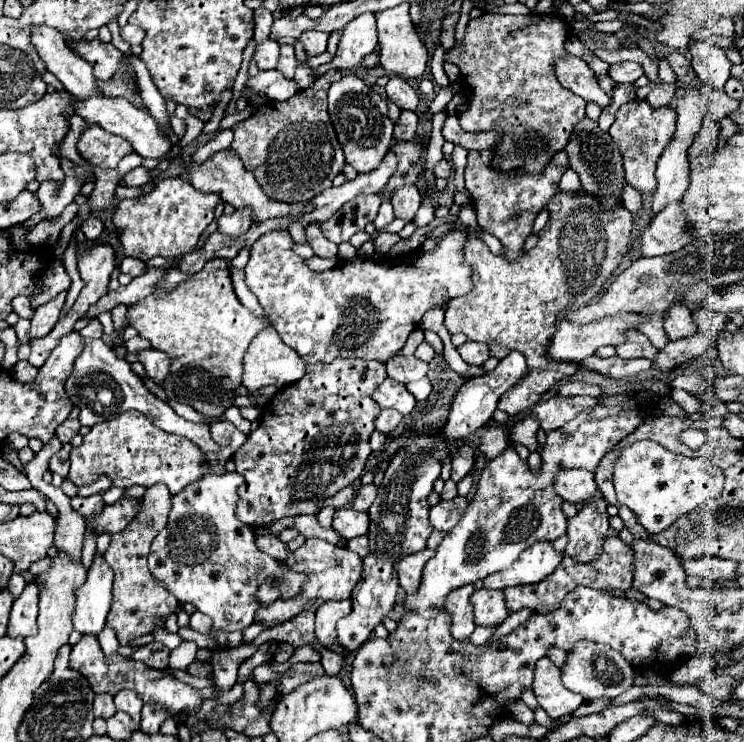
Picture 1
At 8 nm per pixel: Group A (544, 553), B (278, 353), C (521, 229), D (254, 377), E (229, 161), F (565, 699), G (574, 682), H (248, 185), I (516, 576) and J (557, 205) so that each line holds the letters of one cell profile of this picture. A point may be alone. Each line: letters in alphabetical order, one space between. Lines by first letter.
A I
B D
C
E H
F
G
J

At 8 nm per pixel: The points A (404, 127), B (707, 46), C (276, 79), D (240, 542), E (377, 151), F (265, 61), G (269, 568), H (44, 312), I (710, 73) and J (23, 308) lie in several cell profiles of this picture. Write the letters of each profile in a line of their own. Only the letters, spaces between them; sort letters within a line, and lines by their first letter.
A
B I
C
D G
E
F
H
J

